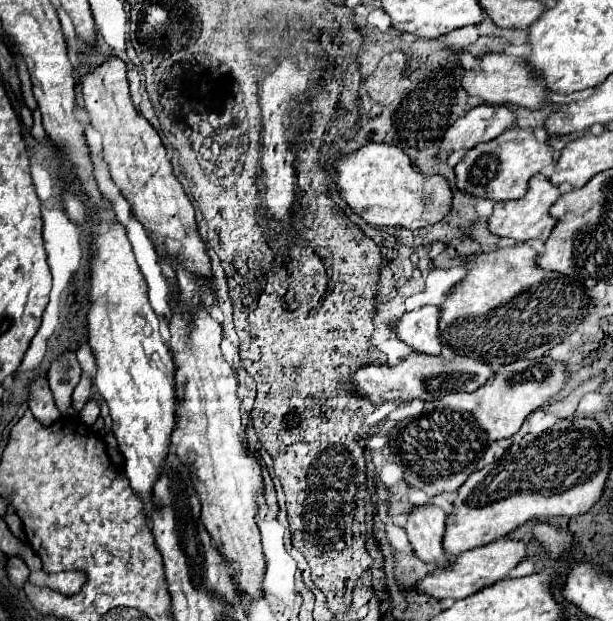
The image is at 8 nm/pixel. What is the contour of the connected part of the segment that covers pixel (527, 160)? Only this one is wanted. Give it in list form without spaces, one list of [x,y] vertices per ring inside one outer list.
[[[511,127],[493,141],[477,145],[467,151],[461,163],[455,165],[457,187],[475,197],[489,197],[493,201],[519,199],[529,189],[529,179],[539,171],[549,171],[555,165],[557,157],[549,141],[537,141],[535,133],[521,127]]]

